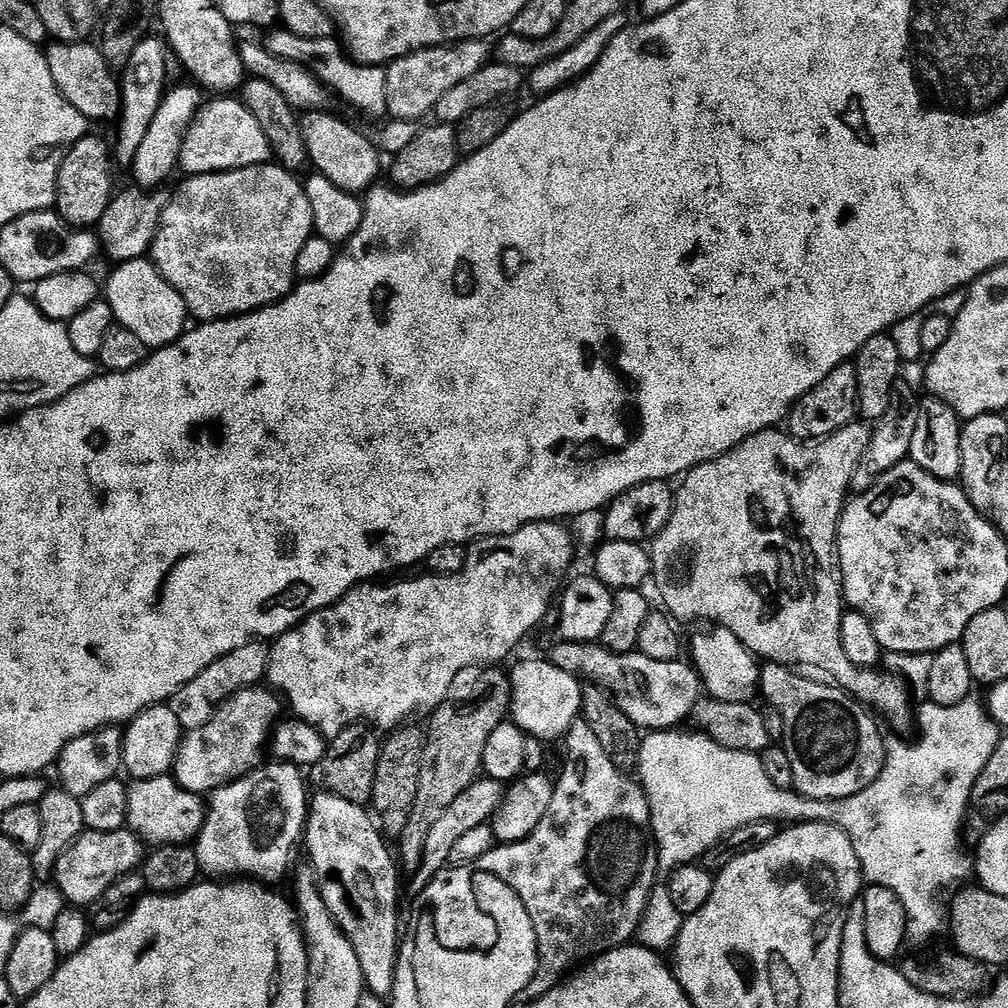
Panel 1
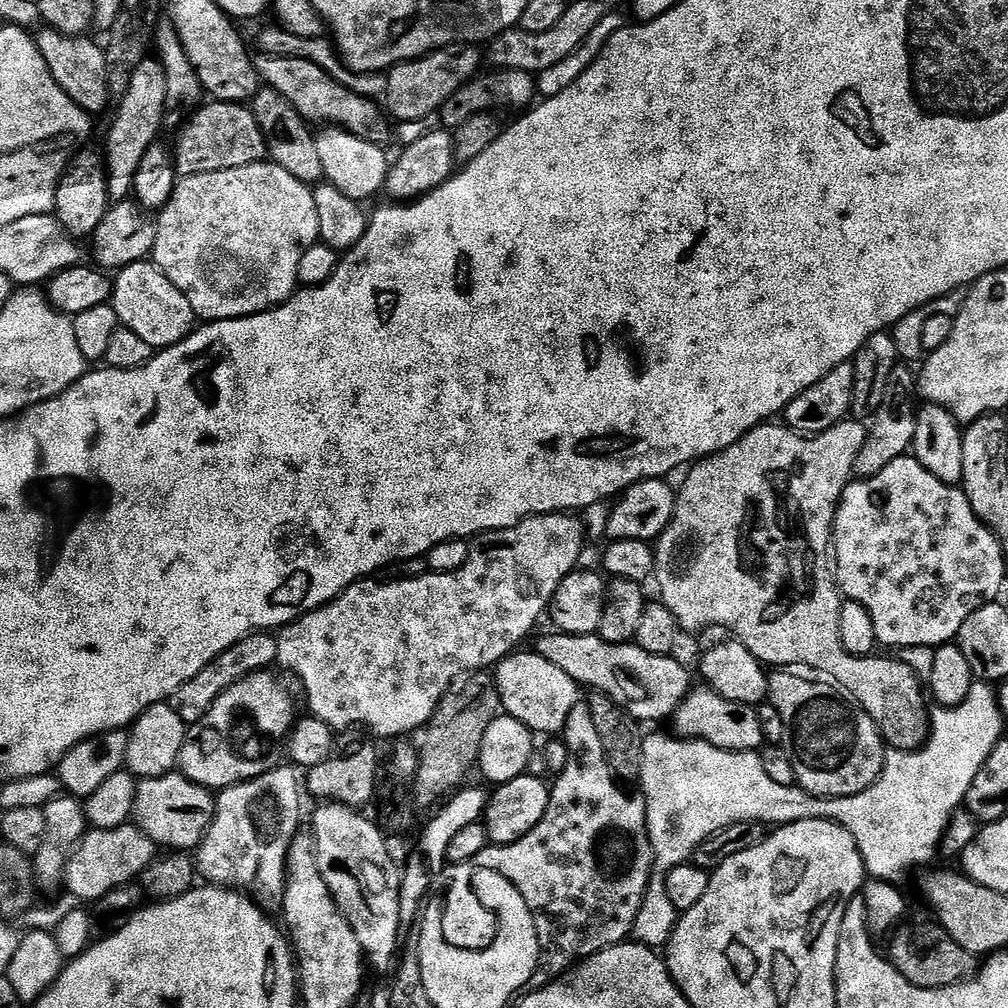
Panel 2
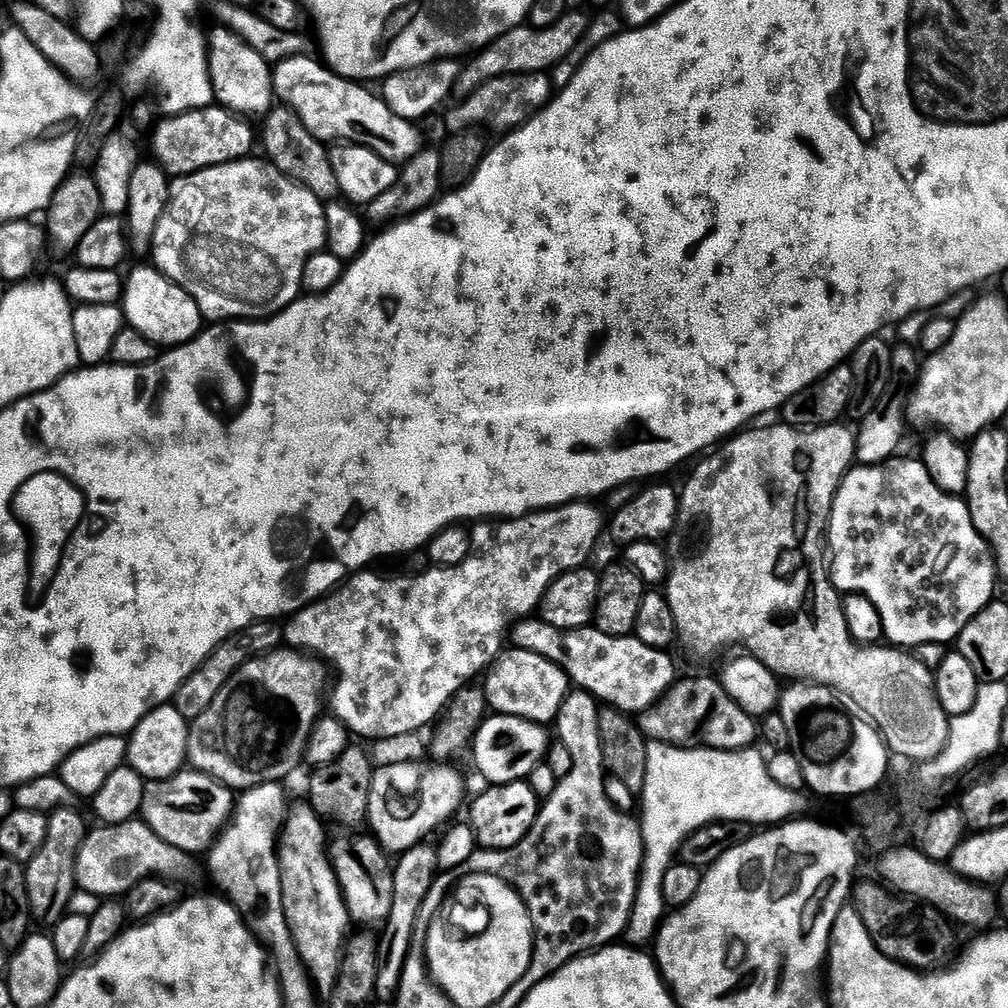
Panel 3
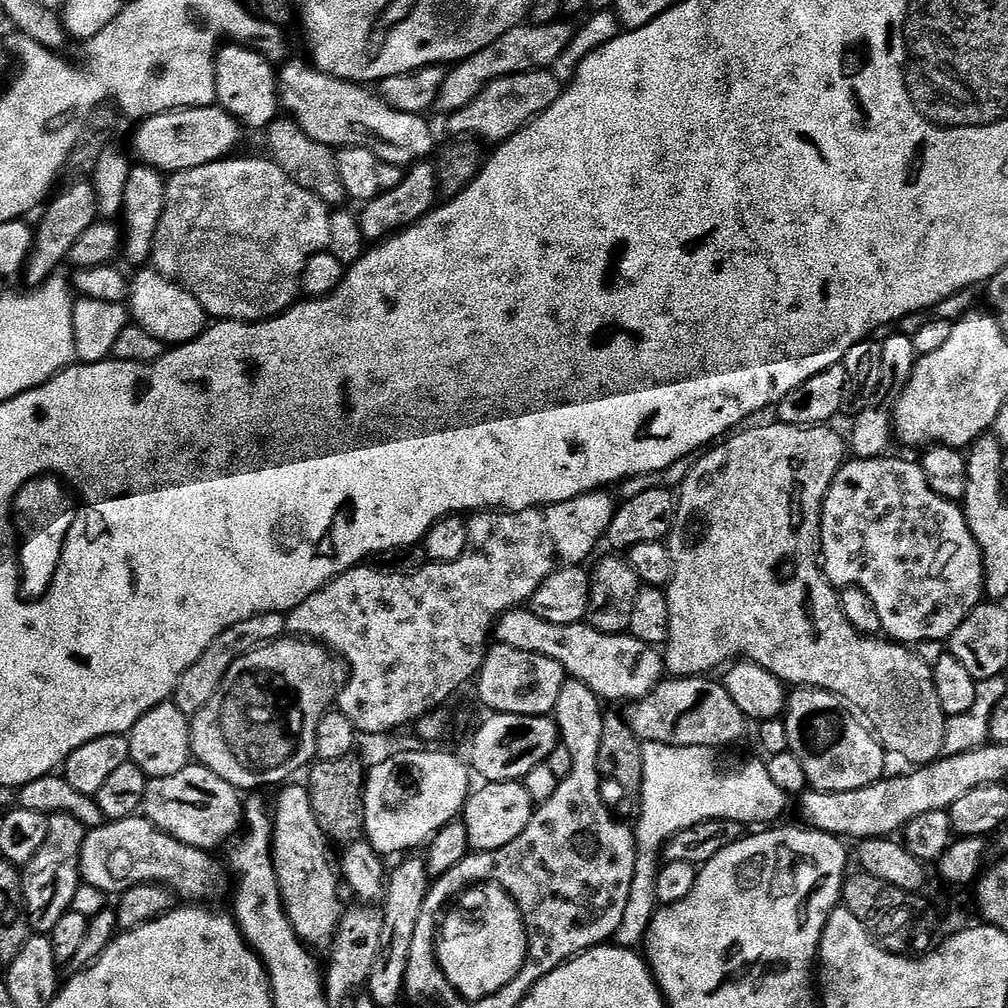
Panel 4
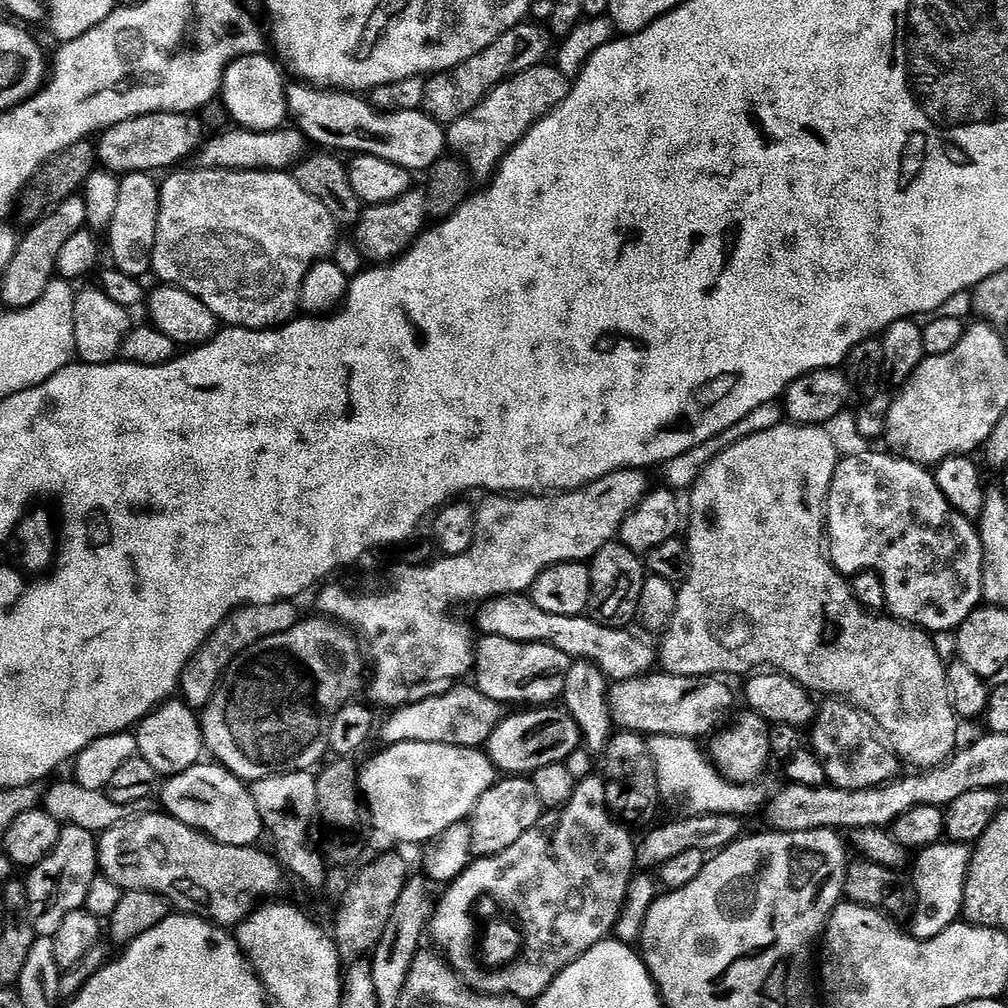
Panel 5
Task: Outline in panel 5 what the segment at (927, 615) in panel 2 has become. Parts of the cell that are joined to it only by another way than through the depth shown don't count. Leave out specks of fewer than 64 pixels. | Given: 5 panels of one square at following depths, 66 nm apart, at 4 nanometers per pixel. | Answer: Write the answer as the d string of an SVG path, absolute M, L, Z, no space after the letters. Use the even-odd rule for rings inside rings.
M883 450L884 452L856 452L853 456L848 456L839 461L834 470L834 478L830 482L830 490L828 491L828 503L826 505L826 552L832 561L832 565L836 568L836 571L840 573L841 576L845 578L851 578L859 574L859 572L873 572L880 578L880 582L884 587L884 598L886 601L886 608L889 613L895 619L912 625L913 628L922 628L925 632L933 634L938 631L950 631L955 630L960 627L962 622L966 622L968 615L978 607L981 607L984 595L982 594L982 570L984 569L984 555L982 554L982 542L980 541L980 533L978 531L977 525L973 523L969 517L963 516L959 510L953 508L952 503L944 497L942 490L936 484L936 477L931 471L923 464L915 464L909 460L904 459L903 456L899 454L893 454L891 451Z

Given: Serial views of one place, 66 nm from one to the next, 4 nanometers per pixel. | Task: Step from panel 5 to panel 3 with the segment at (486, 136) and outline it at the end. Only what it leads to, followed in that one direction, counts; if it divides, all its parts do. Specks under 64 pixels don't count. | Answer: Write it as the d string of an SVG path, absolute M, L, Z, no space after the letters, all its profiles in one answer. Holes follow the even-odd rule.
M521 72L515 76L500 76L477 88L475 92L465 95L464 101L457 108L448 112L449 129L452 132L462 132L473 126L484 126L489 120L496 128L512 130L529 121L553 95L554 87L547 75L538 72Z

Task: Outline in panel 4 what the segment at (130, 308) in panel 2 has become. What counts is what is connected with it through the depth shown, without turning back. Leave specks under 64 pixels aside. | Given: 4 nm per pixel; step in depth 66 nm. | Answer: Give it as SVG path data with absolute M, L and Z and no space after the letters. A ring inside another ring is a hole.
M140 270L130 284L130 312L135 323L140 324L154 338L163 340L165 345L179 346L199 338L206 327L204 307L192 294L169 277L155 270ZM205 320L205 321L204 321Z

